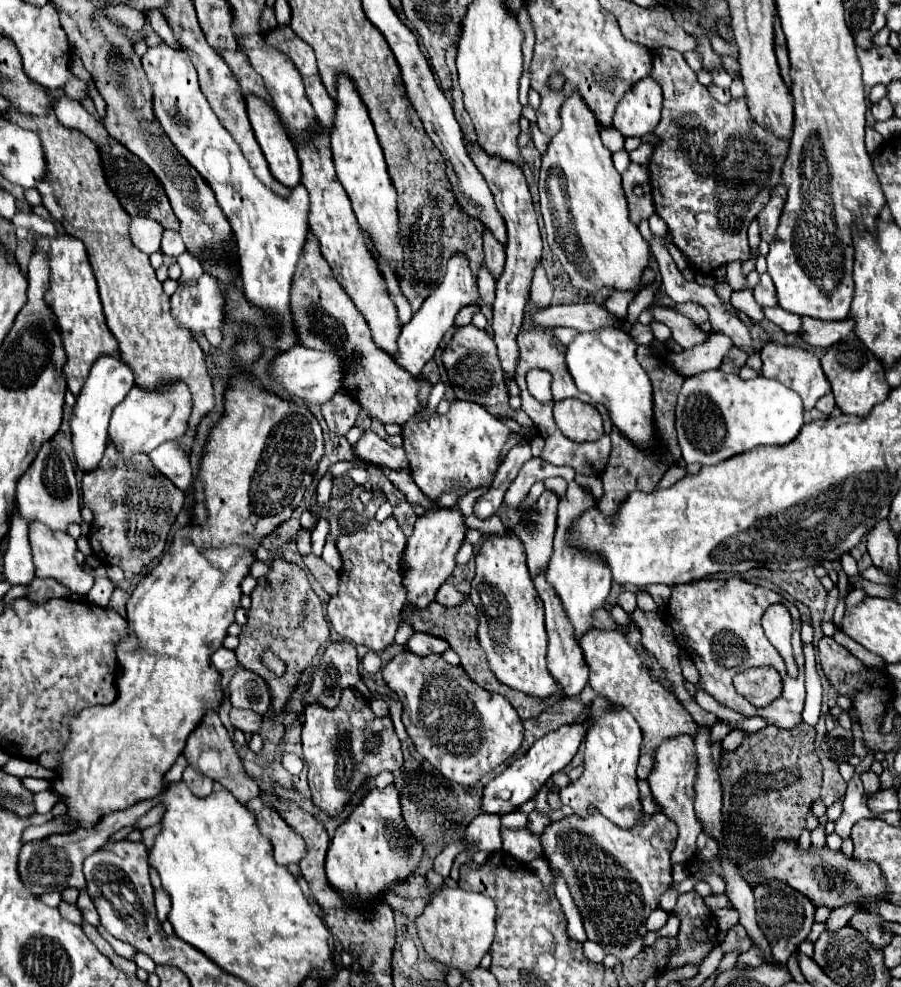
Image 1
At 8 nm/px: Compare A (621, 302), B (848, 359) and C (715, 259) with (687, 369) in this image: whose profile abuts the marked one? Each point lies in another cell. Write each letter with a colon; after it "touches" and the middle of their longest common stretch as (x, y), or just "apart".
A: apart
B: apart
C: apart

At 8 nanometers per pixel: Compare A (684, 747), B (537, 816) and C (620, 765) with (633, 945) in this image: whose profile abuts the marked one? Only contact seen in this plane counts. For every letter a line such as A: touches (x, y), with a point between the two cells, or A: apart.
A: touches (677, 833)
B: touches (545, 827)
C: touches (609, 819)

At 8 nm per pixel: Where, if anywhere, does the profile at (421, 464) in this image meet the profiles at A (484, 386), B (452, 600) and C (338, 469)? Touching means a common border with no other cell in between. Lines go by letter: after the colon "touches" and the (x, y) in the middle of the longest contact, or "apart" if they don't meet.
A: touches (482, 407)
B: apart
C: apart

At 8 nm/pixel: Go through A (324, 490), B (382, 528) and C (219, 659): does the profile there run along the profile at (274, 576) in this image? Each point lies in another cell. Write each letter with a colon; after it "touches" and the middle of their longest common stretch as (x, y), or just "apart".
A: apart
B: touches (327, 619)
C: touches (236, 658)

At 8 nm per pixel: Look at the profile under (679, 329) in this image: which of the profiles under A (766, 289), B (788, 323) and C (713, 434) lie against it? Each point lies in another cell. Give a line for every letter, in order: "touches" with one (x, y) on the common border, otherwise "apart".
A: apart
B: apart
C: apart

